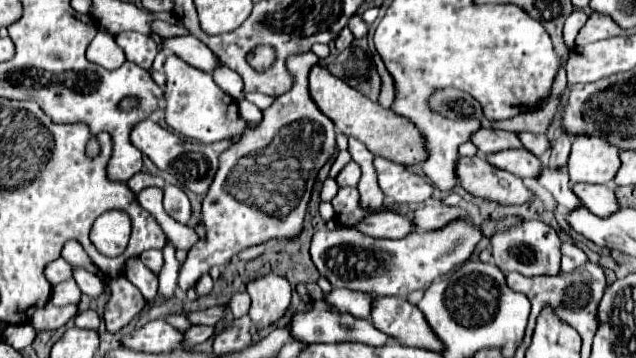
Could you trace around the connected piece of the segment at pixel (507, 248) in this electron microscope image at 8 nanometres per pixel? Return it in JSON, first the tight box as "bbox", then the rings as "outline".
{"bbox":[491,220,561,276],"outline":[[[527,220],[509,232],[499,232],[491,238],[491,248],[493,248],[493,262],[503,272],[521,272],[523,276],[539,276],[539,274],[555,276],[561,272],[561,266],[559,266],[561,240],[557,232],[545,222]]]}

